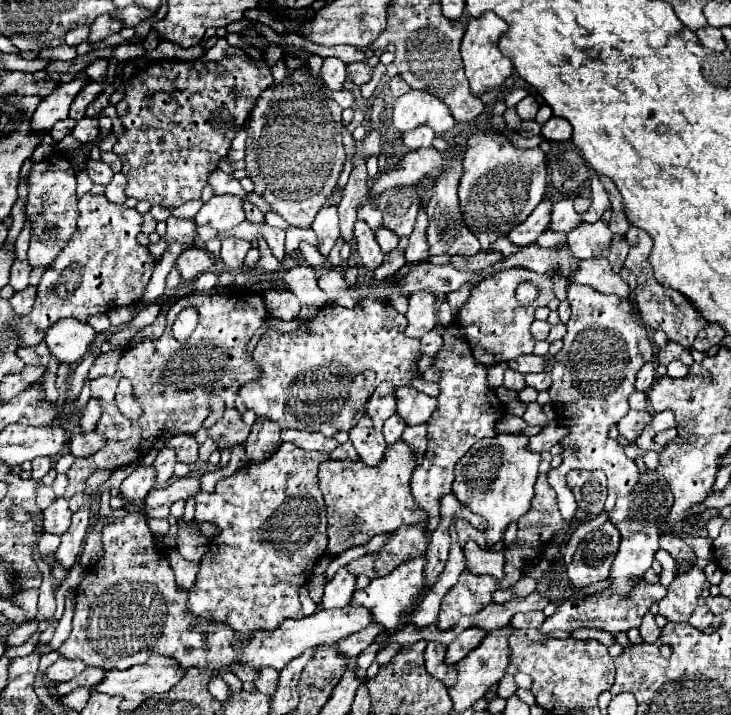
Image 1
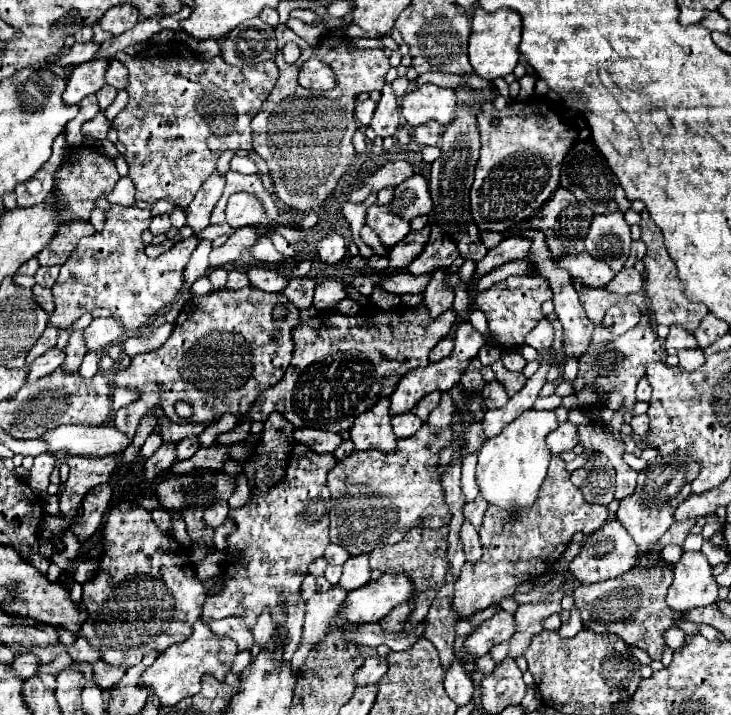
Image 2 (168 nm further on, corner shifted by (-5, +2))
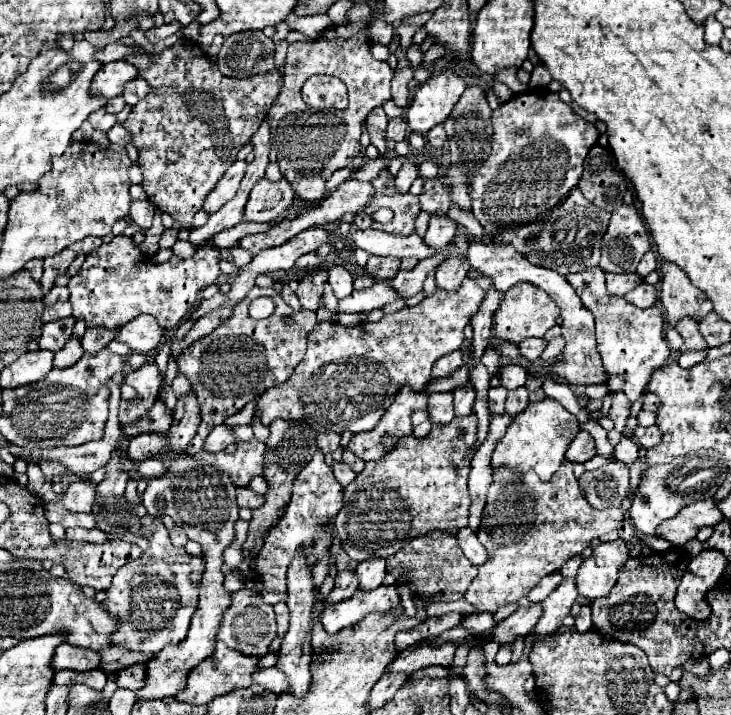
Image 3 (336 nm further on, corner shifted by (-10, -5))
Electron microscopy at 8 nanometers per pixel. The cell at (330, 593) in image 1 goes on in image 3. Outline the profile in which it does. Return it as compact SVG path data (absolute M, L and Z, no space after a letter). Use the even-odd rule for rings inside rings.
M368 559L364 563L358 563L356 577L358 577L358 589L360 591L374 591L382 585L382 579L386 575L386 563L384 559Z

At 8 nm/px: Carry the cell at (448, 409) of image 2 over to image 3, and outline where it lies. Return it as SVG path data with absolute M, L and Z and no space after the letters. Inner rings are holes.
M470 383L466 387L460 387L454 391L456 417L468 417L472 413L472 405L474 405L474 389Z

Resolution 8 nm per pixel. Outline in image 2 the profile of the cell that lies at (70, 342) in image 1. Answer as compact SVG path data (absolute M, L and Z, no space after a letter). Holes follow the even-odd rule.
M113 316L109 318L95 318L87 328L85 328L85 342L87 350L103 350L111 346L113 342L123 338L123 324L115 320Z

